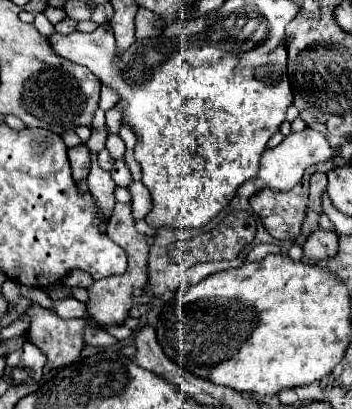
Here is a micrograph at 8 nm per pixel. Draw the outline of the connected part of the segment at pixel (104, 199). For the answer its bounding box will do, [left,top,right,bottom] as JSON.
[88,153,116,219]

